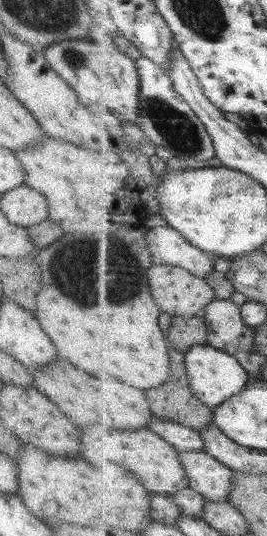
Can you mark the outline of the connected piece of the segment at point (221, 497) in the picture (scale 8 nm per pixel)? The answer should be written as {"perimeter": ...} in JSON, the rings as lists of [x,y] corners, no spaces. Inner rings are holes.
{"perimeter":[[[206,451],[180,453],[180,460],[186,470],[190,488],[201,493],[209,501],[229,501],[234,479],[234,470],[230,466],[224,465]]]}

